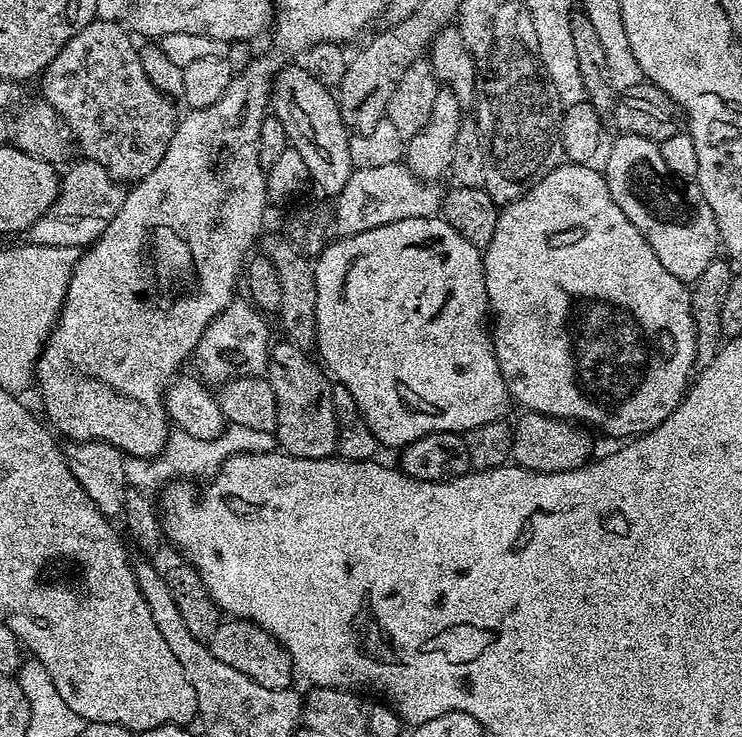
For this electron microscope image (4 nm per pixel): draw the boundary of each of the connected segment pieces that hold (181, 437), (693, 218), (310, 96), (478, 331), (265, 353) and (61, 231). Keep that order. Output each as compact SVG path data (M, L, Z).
M228 424L224 433L213 440L190 438L190 434L172 430L169 431L168 441L164 443L159 456L125 459L124 469L129 485L138 487L148 494L152 492L151 488L160 490L173 482L200 482L205 478L211 478L237 452L275 452L277 448L277 440L273 433L250 430L250 426Z
M623 134L615 137L612 149L608 152L608 161L602 164L604 180L610 186L610 194L614 202L618 202L618 207L622 209L622 214L638 226L638 230L650 242L654 254L658 254L658 262L674 274L674 278L691 282L710 266L710 262L717 259L722 248L720 231L714 218L714 210L706 202L699 184L686 180L679 180L670 170L666 170L666 162L662 162L660 145L655 140L647 140L641 136L625 136Z
M292 64L279 69L273 79L270 110L282 122L289 145L304 160L311 183L334 198L354 171L350 158L350 132L341 118L337 97L298 64Z
M436 216L406 218L402 222L390 222L386 226L366 230L362 234L333 239L324 251L315 257L314 267L317 284L314 348L320 351L320 356L324 359L323 367L330 373L331 379L350 390L350 398L354 398L366 426L370 426L374 434L377 445L384 447L385 444L388 448L399 450L426 434L463 434L472 428L486 426L486 422L494 422L505 415L504 411L507 410L508 404L510 405L510 397L506 382L498 370L498 358L494 354L490 328L486 323L490 309L484 277L484 257L481 249L466 242L466 238L462 238L462 234L458 234L458 230L454 230L444 219Z
M234 298L206 326L194 353L195 375L205 385L223 386L237 376L259 376L267 373L270 341L265 317L247 299Z
M83 158L77 159L77 161L77 164L68 173L63 173L60 189L50 206L50 210L46 210L46 214L42 214L42 218L34 221L32 227L28 229L26 236L31 243L38 246L66 246L67 248L83 249L85 247L83 240L84 220L107 222L113 220L118 214L124 201L125 185L113 178L106 170L106 166L98 166L98 162Z

